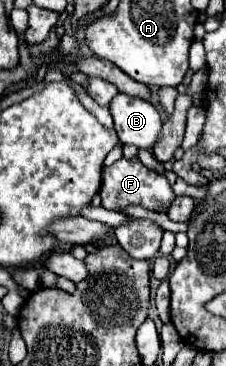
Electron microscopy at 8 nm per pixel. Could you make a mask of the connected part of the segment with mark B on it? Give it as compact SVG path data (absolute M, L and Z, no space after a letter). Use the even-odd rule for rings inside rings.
M118 93L110 101L110 113L114 117L114 129L120 143L152 149L162 129L160 113L152 103Z

